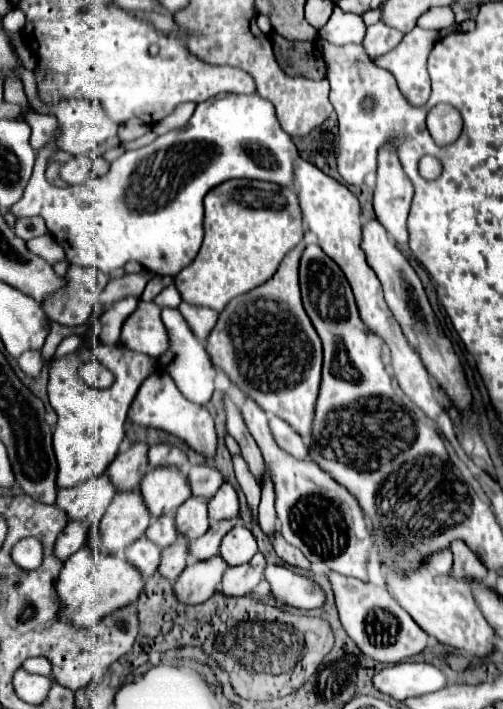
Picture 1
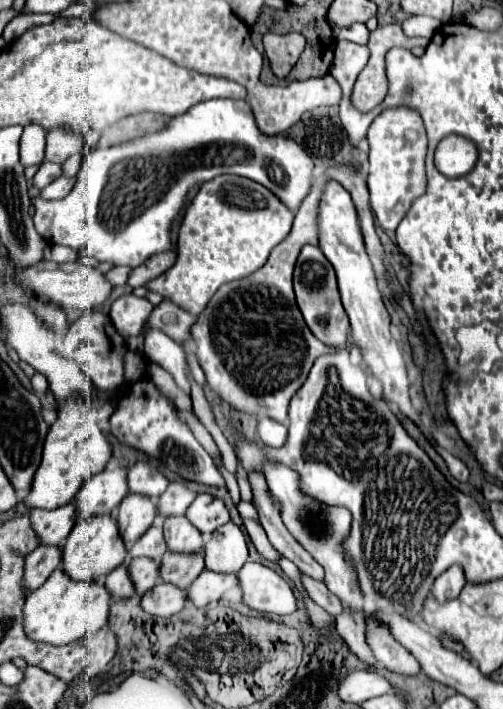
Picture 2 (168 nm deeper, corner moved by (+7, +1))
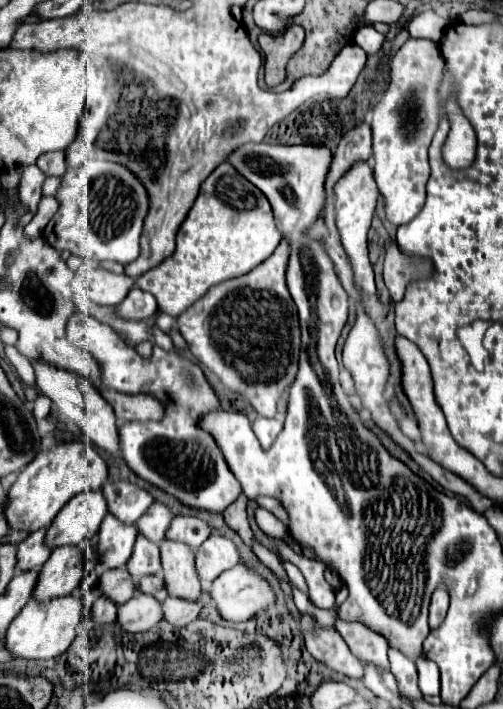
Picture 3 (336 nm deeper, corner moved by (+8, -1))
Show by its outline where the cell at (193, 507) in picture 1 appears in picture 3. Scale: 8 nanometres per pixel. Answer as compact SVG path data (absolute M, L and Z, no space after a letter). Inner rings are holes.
M164 539L160 543L162 571L168 593L180 599L198 599L200 597L200 577L196 573L196 549L184 545L182 541Z

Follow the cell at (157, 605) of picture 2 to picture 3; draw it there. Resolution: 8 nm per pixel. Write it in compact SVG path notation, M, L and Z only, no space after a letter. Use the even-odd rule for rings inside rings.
M140 591L118 609L118 623L130 633L142 633L160 621L162 621L160 601Z

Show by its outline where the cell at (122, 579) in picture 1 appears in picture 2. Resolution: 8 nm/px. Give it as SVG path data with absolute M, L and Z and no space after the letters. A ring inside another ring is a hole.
M55 569L53 575L43 583L37 591L27 595L25 607L23 607L23 631L29 639L37 643L49 643L49 645L69 645L73 641L79 641L87 633L87 623L91 619L99 619L101 627L107 625L109 615L109 603L111 595L105 589L103 581L93 583L73 583L71 579L65 579L61 575L61 569Z

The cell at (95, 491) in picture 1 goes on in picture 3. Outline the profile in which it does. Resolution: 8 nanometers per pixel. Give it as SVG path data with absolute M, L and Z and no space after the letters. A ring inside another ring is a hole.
M46 527L38 529L36 533L30 533L18 545L18 565L16 565L16 571L40 569L40 565L44 565L44 561L48 561L52 549L48 549L46 531L48 531Z

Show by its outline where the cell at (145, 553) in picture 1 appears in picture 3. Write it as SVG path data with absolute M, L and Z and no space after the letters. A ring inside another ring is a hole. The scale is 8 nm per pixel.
M100 595L92 607L92 619L96 623L116 621L116 613L118 613L118 605L114 601L108 601L108 597L104 595Z

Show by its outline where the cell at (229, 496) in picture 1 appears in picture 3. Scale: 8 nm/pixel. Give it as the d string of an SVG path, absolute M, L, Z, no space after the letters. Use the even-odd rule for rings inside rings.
M178 515L178 517L174 517L174 521L168 529L168 537L176 539L176 541L184 541L196 549L204 543L204 539L210 537L212 531L214 531L214 527L200 517Z

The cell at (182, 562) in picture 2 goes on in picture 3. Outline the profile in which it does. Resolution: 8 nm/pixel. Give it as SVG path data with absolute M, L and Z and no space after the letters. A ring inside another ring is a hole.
M152 575L152 577L142 577L138 583L138 591L150 593L158 601L164 601L168 597L168 589L164 589L164 577Z

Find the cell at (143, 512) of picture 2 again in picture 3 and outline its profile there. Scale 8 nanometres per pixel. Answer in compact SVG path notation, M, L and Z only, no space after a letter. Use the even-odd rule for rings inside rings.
M108 513L100 525L100 539L98 539L98 553L87 553L86 561L95 561L100 557L100 563L106 567L124 567L128 557L132 555L138 529L134 525L124 525L116 521L112 513Z

